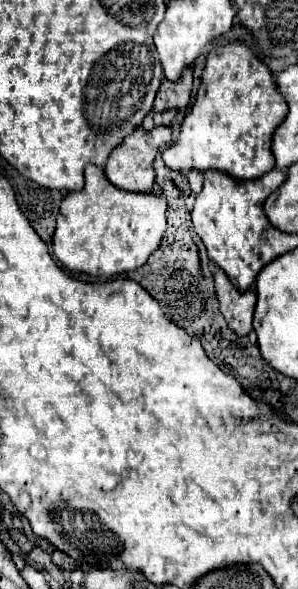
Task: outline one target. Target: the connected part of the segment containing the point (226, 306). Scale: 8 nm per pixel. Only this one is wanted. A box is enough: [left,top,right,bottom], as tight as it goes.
[213,268,255,336]

